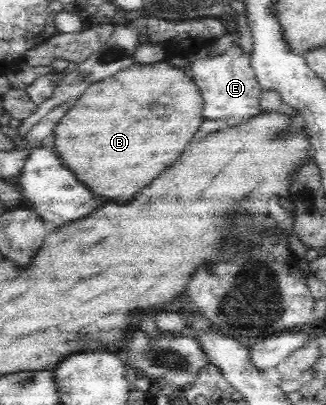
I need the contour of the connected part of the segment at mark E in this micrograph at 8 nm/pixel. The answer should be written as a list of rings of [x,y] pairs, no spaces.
[[[230,44],[222,55],[191,64],[189,74],[202,93],[206,119],[224,119],[228,125],[236,125],[260,113],[260,97],[265,90],[254,72],[251,53],[246,53],[242,46]]]

